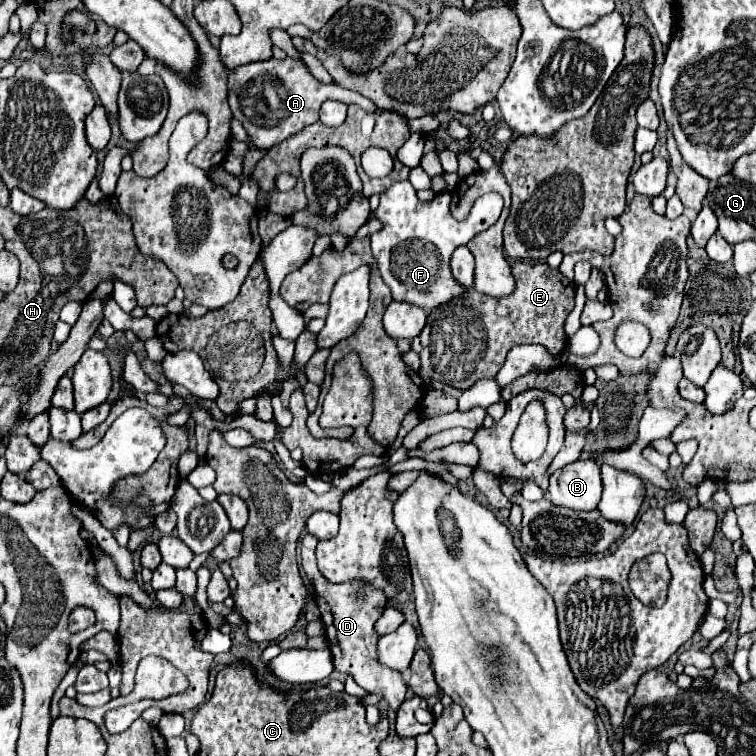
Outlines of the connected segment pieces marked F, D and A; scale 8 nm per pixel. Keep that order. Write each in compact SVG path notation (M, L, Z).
M408 180L394 182L384 194L380 194L380 206L374 212L384 228L370 236L374 258L386 286L392 290L392 298L432 310L434 306L446 304L450 302L450 298L464 294L462 286L458 286L458 282L454 282L452 278L450 254L458 246L470 242L476 232L484 232L494 224L503 205L500 194L484 194L472 206L470 216L458 222L450 216L450 192L440 192L430 202L422 202Z
M306 534L302 540L300 556L302 556L302 568L306 572L306 578L310 580L310 584L316 590L314 602L322 612L322 622L326 628L326 638L328 638L332 656L334 656L334 666L338 672L342 672L346 676L352 674L352 678L358 686L366 688L370 694L380 694L390 704L392 710L398 710L400 704L406 700L408 686L402 680L400 672L380 664L378 650L376 650L380 634L376 634L376 630L374 630L374 624L382 616L388 598L382 590L376 590L368 582L362 582L362 580L332 584L326 578L322 578L322 574L316 568L316 558L314 558L316 542L318 542L316 536Z
M286 56L284 60L264 60L240 66L236 72L228 72L228 102L232 116L242 122L246 128L252 146L258 150L268 150L278 142L290 138L302 128L318 122L318 110L324 100L340 100L344 104L357 104L368 112L375 112L377 107L368 98L340 88L336 84L324 84L316 80L308 68Z

